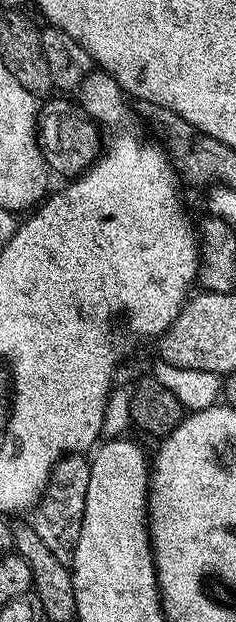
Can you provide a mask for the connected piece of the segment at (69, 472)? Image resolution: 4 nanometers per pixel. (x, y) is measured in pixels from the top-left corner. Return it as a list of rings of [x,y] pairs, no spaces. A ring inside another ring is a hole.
[[[82,453],[65,455],[52,469],[42,496],[32,508],[32,526],[36,537],[48,545],[48,549],[60,561],[69,564],[74,557],[76,541],[80,537],[80,525],[84,521],[84,497],[88,493],[90,465]]]

